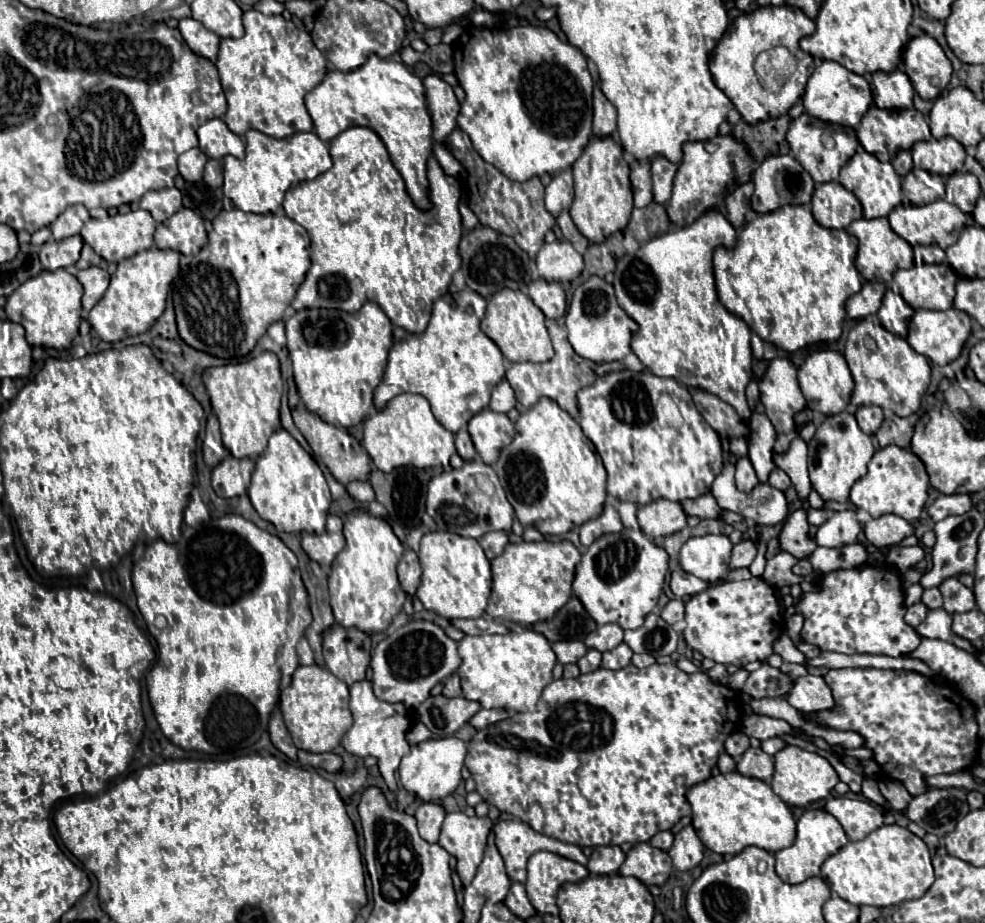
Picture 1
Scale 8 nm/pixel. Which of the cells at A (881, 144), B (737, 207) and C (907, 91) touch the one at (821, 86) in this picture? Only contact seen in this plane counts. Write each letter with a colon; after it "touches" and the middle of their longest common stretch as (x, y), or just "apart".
A: touches (862, 116)
B: apart
C: touches (870, 90)

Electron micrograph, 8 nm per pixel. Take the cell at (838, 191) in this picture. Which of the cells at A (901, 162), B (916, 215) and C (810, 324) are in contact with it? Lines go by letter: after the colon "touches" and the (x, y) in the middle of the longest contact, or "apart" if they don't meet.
A: apart
B: apart
C: touches (821, 224)

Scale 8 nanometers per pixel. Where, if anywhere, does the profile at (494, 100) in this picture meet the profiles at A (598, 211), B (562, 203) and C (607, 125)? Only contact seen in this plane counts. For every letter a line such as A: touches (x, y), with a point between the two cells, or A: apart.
A: touches (582, 150)
B: touches (562, 170)
C: touches (592, 108)

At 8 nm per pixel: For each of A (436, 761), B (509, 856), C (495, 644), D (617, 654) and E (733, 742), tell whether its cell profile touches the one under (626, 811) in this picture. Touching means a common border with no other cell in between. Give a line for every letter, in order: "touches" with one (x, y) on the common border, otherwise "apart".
A: touches (465, 754)
B: touches (545, 834)
C: touches (536, 701)
D: touches (615, 669)
E: touches (727, 737)

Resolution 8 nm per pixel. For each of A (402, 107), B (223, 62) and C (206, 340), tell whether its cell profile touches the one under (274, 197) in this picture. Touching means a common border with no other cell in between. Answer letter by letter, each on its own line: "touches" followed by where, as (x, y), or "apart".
A: touches (320, 138)
B: touches (276, 137)
C: touches (256, 212)

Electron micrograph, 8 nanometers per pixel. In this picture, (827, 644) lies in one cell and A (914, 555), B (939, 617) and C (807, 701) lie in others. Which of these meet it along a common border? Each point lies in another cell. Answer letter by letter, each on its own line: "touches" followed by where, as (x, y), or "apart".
A: touches (893, 565)
B: touches (917, 633)
C: apart

